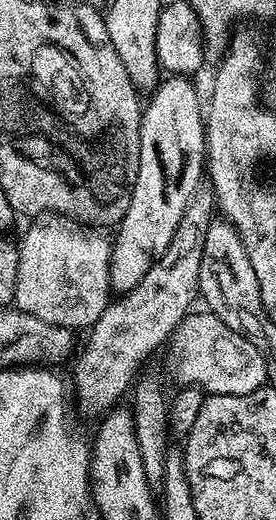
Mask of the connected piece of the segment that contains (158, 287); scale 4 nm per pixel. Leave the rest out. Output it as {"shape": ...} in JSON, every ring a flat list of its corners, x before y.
{"shape":[[208,186,197,188,186,206,186,214,182,214,182,222,178,222,178,230,174,230,174,238,170,238,170,246,166,246,166,254,150,266,146,278,142,278,134,290,113,299,106,310,98,314,98,322,94,322,87,333,88,345,84,353,82,348,71,365,70,388,77,413,100,418,117,407,137,379,136,367,159,344,160,347,167,345,177,326,189,315,191,304,197,303,200,294,198,266,202,264,206,230,210,230,217,208,213,189]]}

